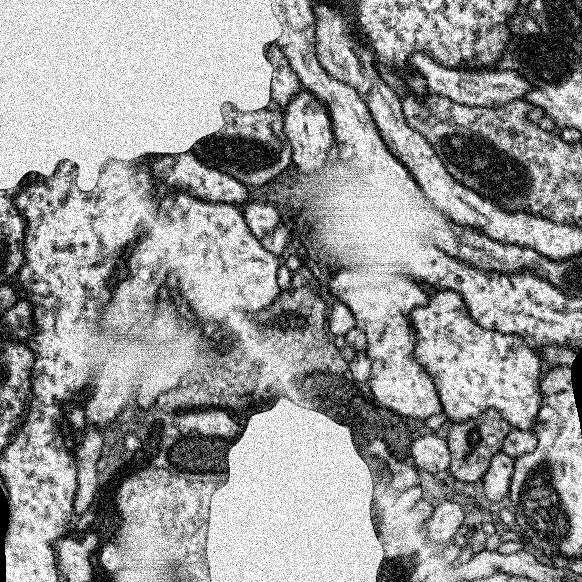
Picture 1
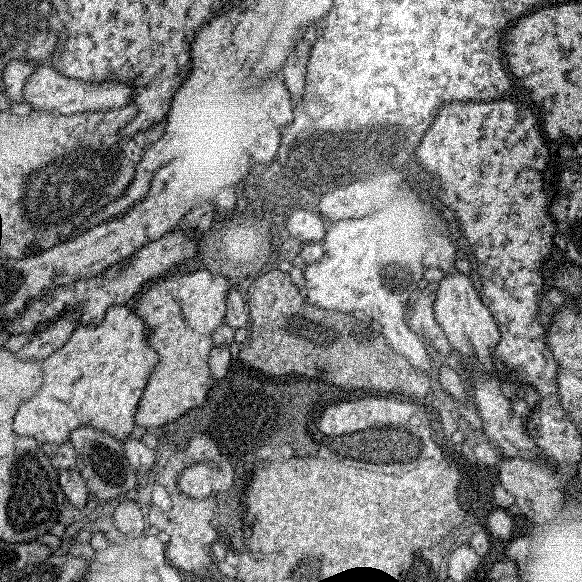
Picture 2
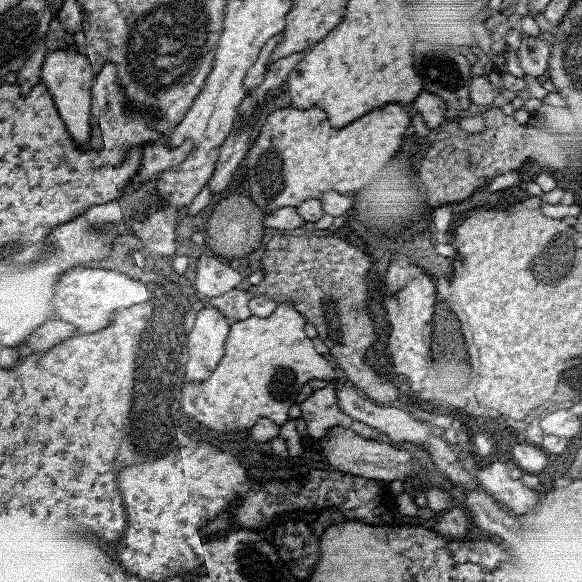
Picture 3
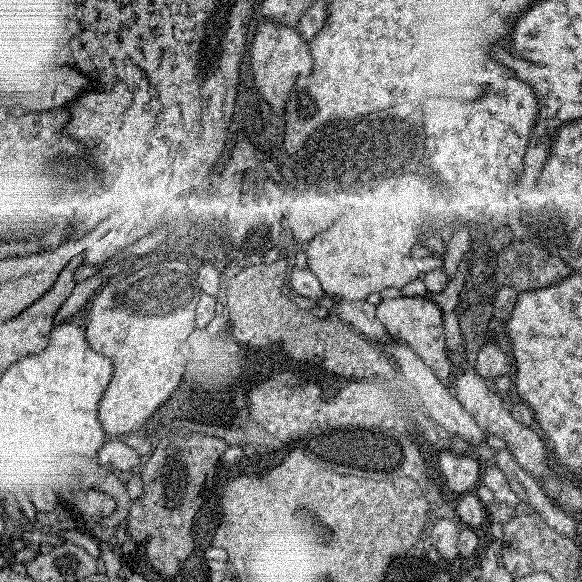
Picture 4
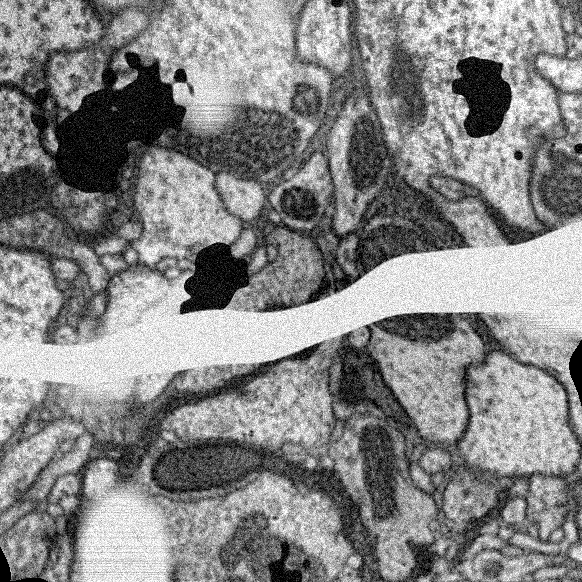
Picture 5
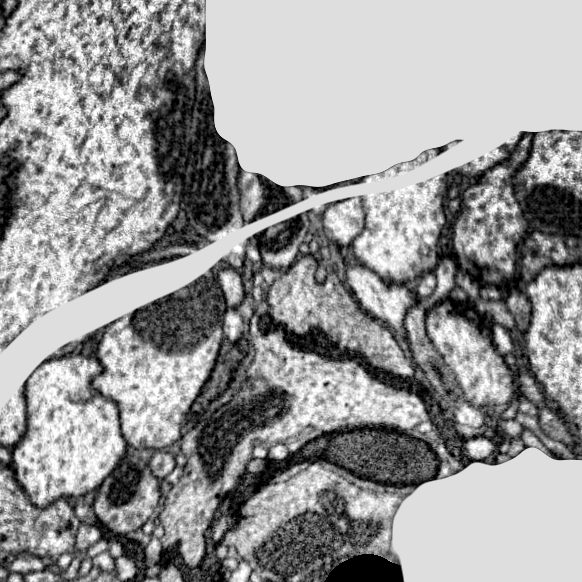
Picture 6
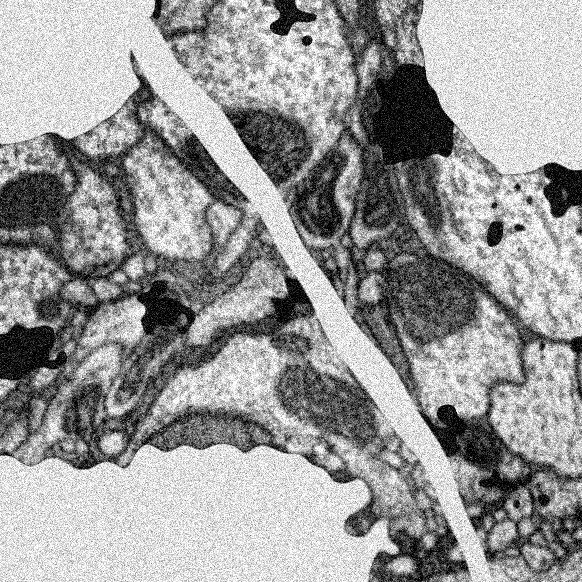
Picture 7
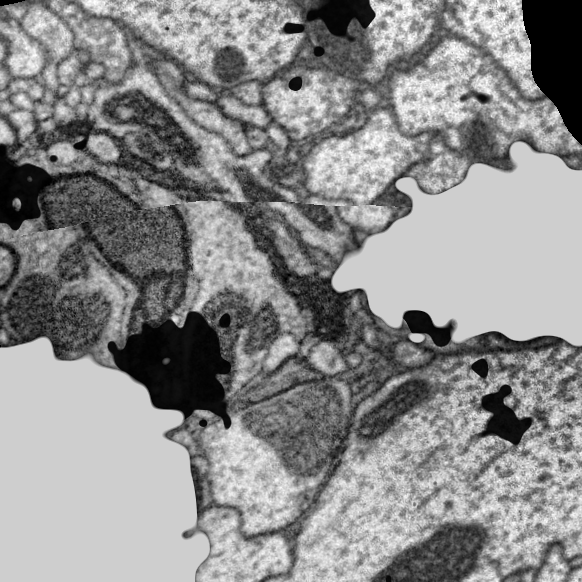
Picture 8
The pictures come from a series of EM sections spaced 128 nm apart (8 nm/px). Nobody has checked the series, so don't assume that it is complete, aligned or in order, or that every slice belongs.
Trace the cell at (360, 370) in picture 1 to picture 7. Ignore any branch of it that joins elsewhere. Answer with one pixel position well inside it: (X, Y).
(372, 289)

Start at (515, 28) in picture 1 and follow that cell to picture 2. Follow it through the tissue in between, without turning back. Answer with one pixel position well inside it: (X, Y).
(44, 41)

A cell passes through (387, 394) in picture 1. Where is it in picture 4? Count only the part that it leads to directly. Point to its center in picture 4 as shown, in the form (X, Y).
(143, 322)

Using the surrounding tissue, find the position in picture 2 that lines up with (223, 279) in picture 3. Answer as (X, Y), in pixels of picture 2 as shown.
(286, 227)

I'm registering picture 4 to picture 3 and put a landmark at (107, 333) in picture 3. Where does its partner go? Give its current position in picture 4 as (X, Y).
(320, 95)

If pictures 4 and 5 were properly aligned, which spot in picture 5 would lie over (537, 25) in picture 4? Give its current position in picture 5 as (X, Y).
(66, 13)

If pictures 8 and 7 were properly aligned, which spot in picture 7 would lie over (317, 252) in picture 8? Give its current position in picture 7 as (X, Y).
(247, 280)

